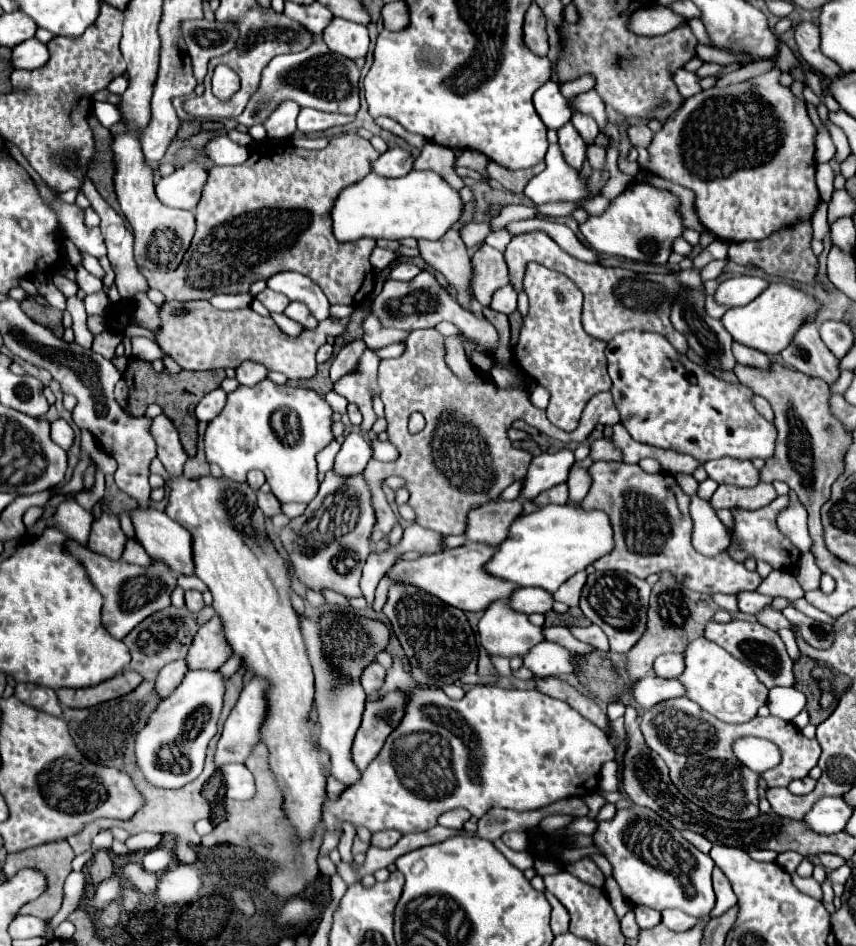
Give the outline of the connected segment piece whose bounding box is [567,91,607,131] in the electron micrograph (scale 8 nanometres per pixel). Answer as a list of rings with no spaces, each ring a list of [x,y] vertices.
[[[595,91],[581,93],[581,95],[577,95],[575,99],[571,99],[567,105],[569,105],[569,109],[571,109],[573,113],[585,113],[585,115],[593,117],[595,121],[599,121],[601,131],[605,129],[605,121],[607,121],[605,105],[603,105],[601,97],[599,97]]]

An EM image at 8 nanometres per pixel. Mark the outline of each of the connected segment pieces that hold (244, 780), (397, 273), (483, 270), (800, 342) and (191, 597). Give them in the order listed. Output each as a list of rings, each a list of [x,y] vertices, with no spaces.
[[[229,763],[227,767],[221,767],[223,781],[227,789],[229,799],[253,799],[255,797],[255,781],[251,771],[241,763]]]
[[[401,261],[399,265],[393,267],[393,271],[391,271],[389,277],[391,277],[391,279],[397,279],[397,281],[409,281],[409,279],[413,279],[419,271],[421,271],[421,269],[419,269],[417,265],[407,263],[407,261]]]
[[[481,245],[475,255],[471,257],[471,291],[473,297],[487,307],[491,303],[491,295],[509,283],[509,271],[507,263],[503,259],[503,253],[489,245]]]
[[[807,321],[807,325],[797,331],[793,343],[781,357],[787,365],[809,377],[823,379],[827,385],[833,385],[839,379],[839,359],[821,341],[813,321]]]
[[[187,591],[185,593],[185,605],[189,611],[201,611],[203,609],[203,595],[199,591]]]

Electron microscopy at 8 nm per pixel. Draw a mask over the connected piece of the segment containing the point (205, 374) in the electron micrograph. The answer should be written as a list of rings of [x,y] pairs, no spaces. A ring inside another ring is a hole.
[[[131,357],[127,371],[123,373],[123,379],[129,385],[129,413],[135,417],[145,415],[145,409],[151,403],[159,403],[163,407],[163,413],[175,423],[175,427],[179,429],[181,435],[181,443],[187,451],[189,457],[193,457],[197,453],[197,417],[195,417],[195,405],[203,399],[203,395],[207,395],[209,391],[217,389],[221,385],[221,381],[225,379],[225,371],[179,371],[177,375],[171,375],[169,371],[155,371],[153,365],[149,361]],[[191,411],[191,415],[189,415]]]

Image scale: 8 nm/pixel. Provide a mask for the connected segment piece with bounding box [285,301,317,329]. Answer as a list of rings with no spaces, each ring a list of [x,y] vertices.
[[[293,301],[293,303],[285,309],[285,315],[291,317],[291,319],[295,319],[295,321],[299,321],[299,323],[303,323],[305,329],[315,329],[315,327],[317,327],[317,319],[309,313],[307,305],[301,303],[301,301]]]

